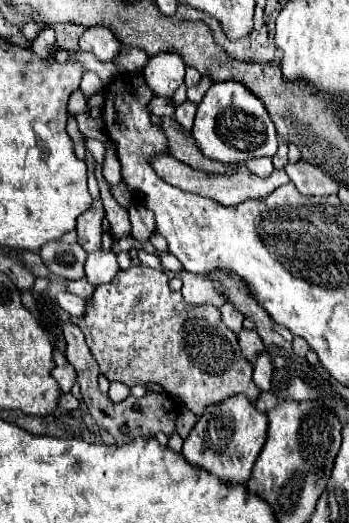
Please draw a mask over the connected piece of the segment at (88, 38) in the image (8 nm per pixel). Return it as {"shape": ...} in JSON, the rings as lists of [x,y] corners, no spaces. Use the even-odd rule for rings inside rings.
{"shape":[[[95,25],[95,27],[87,27],[85,33],[79,37],[79,47],[91,51],[101,61],[113,61],[113,57],[121,49],[121,43],[109,29]]]}

